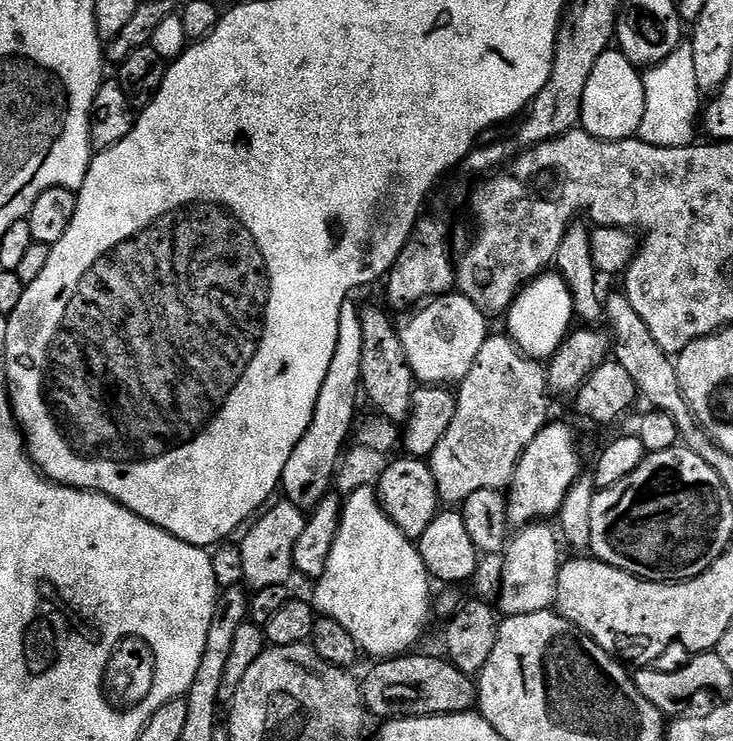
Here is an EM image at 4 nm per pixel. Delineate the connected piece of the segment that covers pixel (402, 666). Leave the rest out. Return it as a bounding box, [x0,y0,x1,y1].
[360,654,478,722]

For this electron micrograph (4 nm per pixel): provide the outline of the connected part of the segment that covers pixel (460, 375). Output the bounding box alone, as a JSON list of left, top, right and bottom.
[399,294,490,386]

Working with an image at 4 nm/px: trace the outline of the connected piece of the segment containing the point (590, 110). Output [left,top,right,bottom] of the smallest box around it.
[580,50,646,140]

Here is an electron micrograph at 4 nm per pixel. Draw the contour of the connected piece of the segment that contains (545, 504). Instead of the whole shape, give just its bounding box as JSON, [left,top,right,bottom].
[507,424,581,526]

